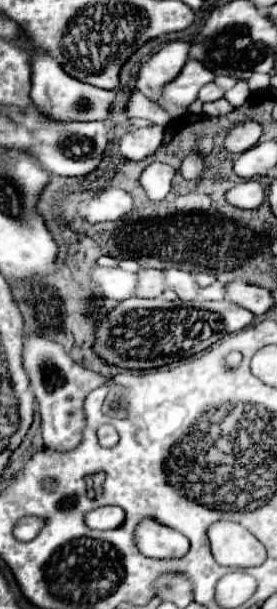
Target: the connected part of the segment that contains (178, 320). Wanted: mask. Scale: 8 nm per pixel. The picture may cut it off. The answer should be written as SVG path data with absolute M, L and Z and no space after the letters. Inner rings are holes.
M127 298L97 328L95 352L121 368L159 368L207 350L225 334L253 324L255 314L235 302L183 302L161 298Z

